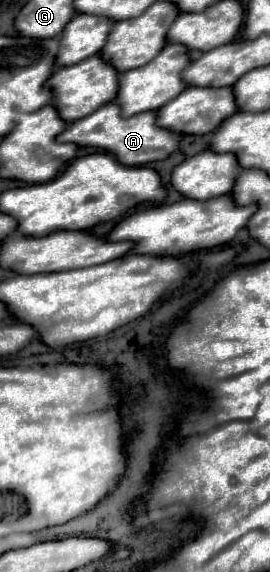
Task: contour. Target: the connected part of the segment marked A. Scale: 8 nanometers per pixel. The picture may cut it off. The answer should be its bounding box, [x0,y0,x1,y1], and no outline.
[56,103,178,165]

